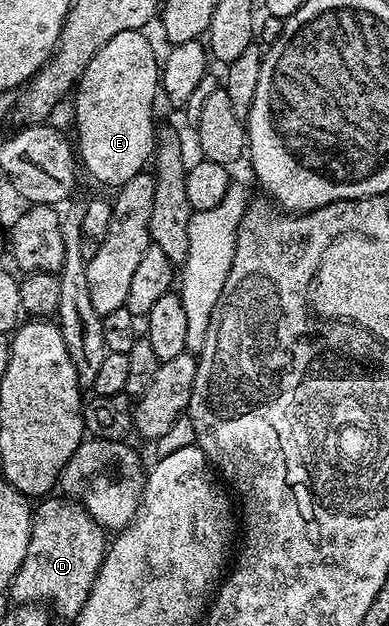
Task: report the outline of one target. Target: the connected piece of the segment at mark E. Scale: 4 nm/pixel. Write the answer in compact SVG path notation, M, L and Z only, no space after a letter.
M125 30L115 37L109 38L109 42L105 42L105 46L101 46L101 50L97 50L97 54L89 62L89 66L85 66L85 70L81 74L77 87L73 92L73 101L75 100L75 136L77 141L77 156L81 161L82 167L87 167L87 172L99 184L108 184L111 190L118 190L125 182L129 182L129 178L133 178L138 172L144 171L148 167L149 161L155 154L155 137L157 135L157 123L155 124L155 95L158 97L161 92L161 60L155 57L155 48L151 45L151 40L147 37L146 31Z

